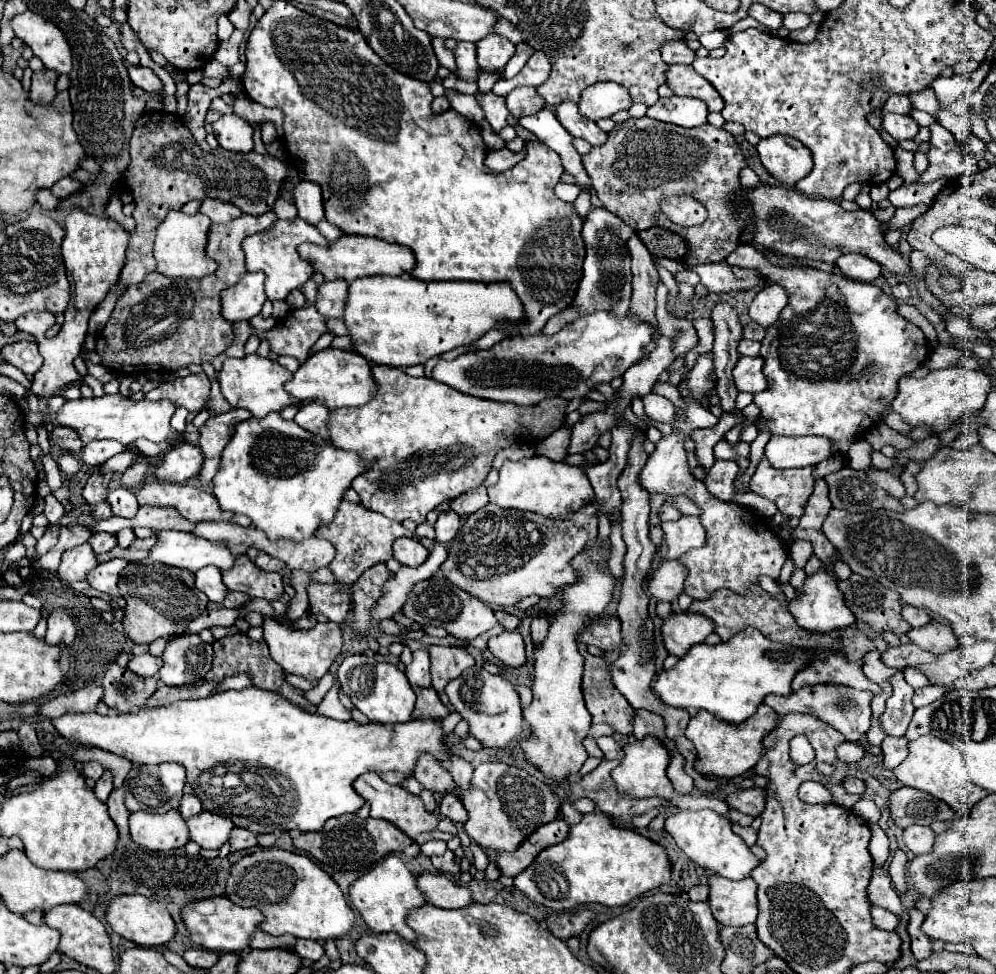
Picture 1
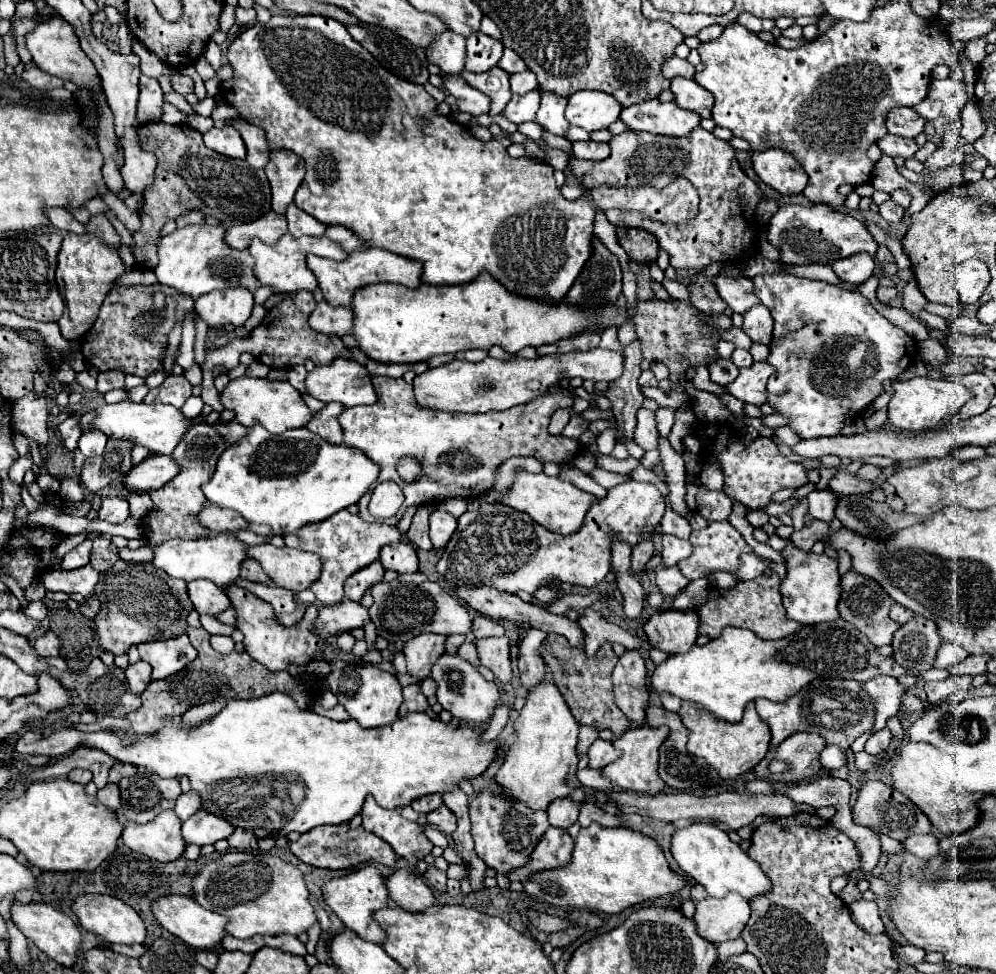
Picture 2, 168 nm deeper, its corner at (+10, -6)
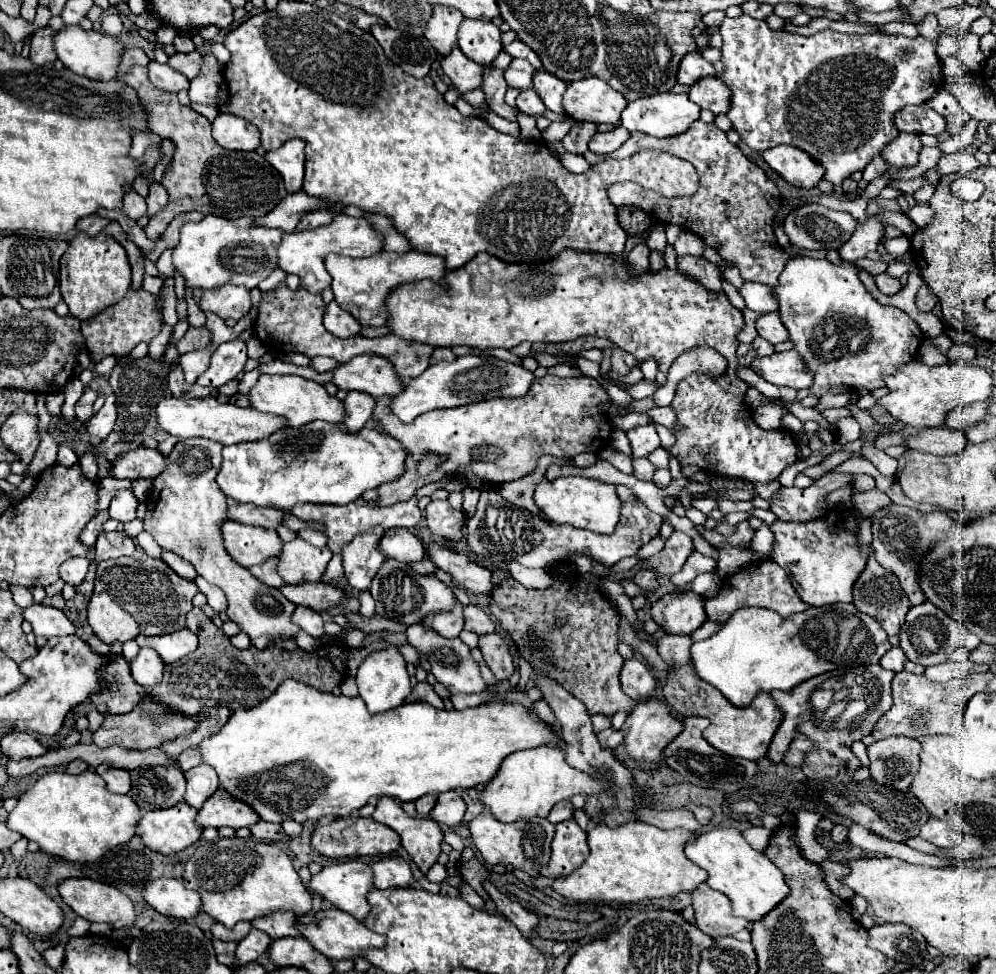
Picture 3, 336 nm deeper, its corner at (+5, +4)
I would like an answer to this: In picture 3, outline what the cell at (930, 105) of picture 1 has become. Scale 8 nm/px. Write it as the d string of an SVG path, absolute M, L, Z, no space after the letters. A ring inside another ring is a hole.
M938 91L930 101L928 101L928 105L934 109L934 111L938 111L940 115L946 115L946 113L960 113L962 111L962 107L960 107L960 103L954 99L954 95L950 95L948 91Z

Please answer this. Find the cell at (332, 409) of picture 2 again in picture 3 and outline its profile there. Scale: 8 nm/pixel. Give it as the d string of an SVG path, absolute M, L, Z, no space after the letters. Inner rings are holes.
M358 391L348 393L348 397L344 399L344 407L346 407L346 421L344 423L350 433L368 425L374 405L376 405L376 399L370 397L368 393L358 393Z

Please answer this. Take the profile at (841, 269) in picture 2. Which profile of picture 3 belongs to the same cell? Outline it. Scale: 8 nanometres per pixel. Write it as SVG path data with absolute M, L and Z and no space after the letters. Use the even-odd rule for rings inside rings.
M878 213L878 215L872 215L864 223L860 223L856 227L854 235L850 237L850 241L846 241L846 245L842 245L840 257L844 261L858 261L858 259L866 257L868 251L876 251L876 247L880 245L882 237L884 237L886 227L902 227L904 235L910 235L910 233L914 233L918 229L902 213Z

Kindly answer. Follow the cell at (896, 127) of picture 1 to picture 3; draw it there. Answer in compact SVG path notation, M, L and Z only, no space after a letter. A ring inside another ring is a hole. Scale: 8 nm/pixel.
M900 133L886 149L882 151L882 157L886 161L888 171L890 169L904 169L904 167L914 167L918 163L918 153L922 149L922 143L918 135L914 133Z

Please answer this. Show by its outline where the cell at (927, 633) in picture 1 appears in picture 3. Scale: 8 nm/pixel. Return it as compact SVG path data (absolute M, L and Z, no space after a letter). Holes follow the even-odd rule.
M924 601L908 611L906 623L900 633L900 647L912 663L930 667L930 665L944 663L948 659L948 653L952 653L956 647L962 645L964 635L966 635L966 629L958 621L954 621L952 617L942 613L942 609L938 609L930 601Z

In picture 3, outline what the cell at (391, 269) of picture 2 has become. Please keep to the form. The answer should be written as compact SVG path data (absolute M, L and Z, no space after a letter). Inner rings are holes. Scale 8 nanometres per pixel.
M382 251L366 259L328 255L326 269L332 275L332 291L334 291L336 303L342 309L346 309L364 327L380 327L388 323L390 315L386 309L386 297L398 285L424 281L424 279L432 279L444 285L444 275L446 275L446 263L442 261L442 257L422 253L422 251L408 251L408 253Z

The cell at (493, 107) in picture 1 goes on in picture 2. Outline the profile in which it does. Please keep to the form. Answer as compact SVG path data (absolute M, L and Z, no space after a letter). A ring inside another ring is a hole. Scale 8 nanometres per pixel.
M445 75L443 79L445 79L445 89L457 99L459 111L469 113L469 115L473 115L473 117L479 117L479 115L483 115L483 113L489 113L489 103L491 103L491 99L489 99L485 93L469 87L469 85L467 85L465 81L461 81L457 75Z

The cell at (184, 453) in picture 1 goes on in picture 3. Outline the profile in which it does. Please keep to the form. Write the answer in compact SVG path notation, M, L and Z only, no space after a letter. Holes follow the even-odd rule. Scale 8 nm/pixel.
M138 447L130 453L122 453L122 457L110 467L110 475L116 479L154 479L166 469L166 463L166 457L158 449Z

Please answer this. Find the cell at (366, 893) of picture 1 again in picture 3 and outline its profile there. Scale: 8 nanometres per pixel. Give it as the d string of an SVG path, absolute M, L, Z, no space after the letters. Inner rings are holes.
M346 861L328 865L310 877L306 887L358 921L370 913L366 893L372 891L372 869L366 863Z

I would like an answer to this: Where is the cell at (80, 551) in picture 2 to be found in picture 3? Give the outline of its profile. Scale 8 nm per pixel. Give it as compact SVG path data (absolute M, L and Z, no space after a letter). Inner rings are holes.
M100 511L100 513L96 513L96 515L86 523L86 527L82 529L80 541L82 541L84 545L92 547L92 545L96 543L96 537L102 533L102 525L104 525L108 519L110 519L110 517L108 517L108 511Z

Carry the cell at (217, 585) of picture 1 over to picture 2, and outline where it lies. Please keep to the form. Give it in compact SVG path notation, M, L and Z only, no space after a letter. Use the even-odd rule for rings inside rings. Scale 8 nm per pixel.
M207 579L191 581L187 583L187 587L189 587L189 599L193 601L197 613L217 615L231 605L229 597L225 595L225 589L217 587L215 583L209 583Z

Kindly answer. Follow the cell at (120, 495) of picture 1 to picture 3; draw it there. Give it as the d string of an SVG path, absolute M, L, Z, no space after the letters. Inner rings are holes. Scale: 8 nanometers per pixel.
M120 489L114 495L108 511L110 511L112 519L126 523L126 521L136 519L136 509L138 509L138 499L134 497L134 493L130 489Z

